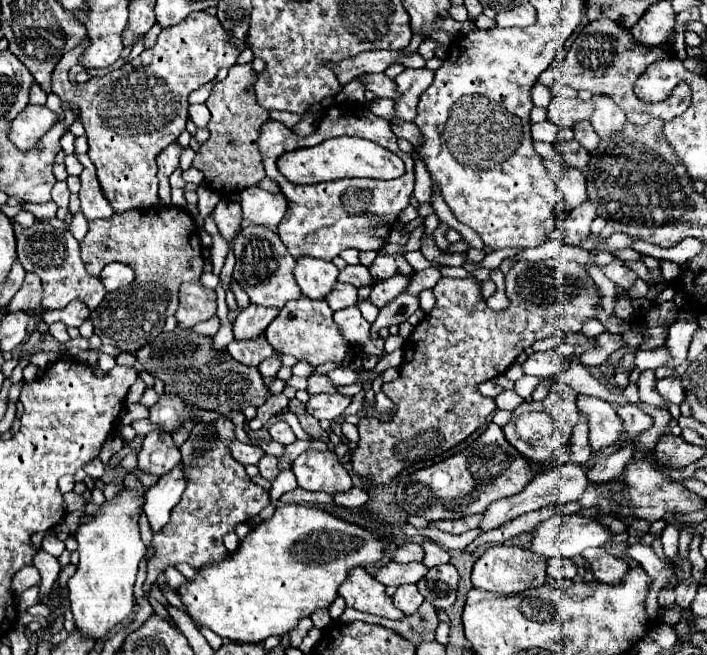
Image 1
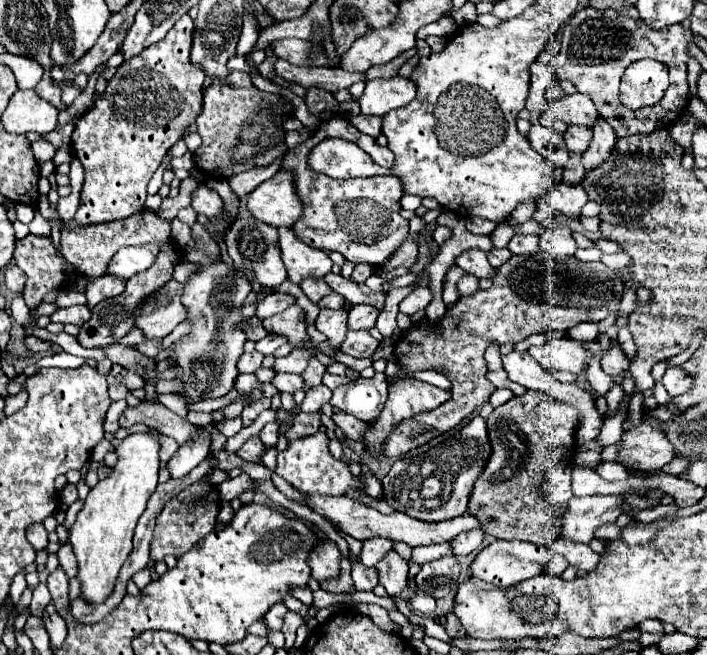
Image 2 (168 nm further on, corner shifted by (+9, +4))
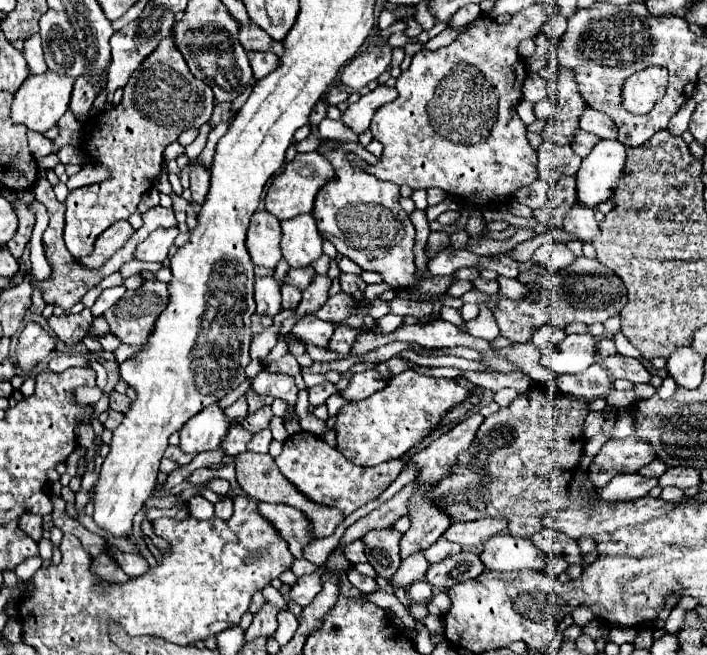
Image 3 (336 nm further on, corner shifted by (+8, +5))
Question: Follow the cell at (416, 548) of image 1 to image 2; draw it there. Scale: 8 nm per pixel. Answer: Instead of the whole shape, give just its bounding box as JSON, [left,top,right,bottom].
[359,538,393,566]

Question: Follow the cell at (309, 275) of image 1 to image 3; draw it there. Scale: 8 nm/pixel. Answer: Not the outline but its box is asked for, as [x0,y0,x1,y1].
[280,213,322,267]

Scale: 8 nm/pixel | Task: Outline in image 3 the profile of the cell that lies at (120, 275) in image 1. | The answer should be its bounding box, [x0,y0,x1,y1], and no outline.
[136,227,180,261]

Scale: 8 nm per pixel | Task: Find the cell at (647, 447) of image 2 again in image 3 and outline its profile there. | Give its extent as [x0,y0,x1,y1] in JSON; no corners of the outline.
[588,437,656,489]

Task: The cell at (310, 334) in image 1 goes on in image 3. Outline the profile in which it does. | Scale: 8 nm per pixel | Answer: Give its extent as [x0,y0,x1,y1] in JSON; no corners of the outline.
[254,276,281,317]

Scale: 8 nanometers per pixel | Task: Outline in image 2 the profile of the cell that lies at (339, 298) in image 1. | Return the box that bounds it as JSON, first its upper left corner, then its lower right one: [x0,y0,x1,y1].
[301,278,333,302]

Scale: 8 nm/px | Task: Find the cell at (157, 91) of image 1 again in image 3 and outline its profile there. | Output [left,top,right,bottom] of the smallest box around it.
[64,37,212,259]

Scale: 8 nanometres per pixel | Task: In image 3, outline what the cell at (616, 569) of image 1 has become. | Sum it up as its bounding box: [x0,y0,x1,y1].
[530,527,582,563]

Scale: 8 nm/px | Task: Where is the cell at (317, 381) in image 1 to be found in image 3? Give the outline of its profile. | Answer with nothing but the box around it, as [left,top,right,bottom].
[252,371,298,413]

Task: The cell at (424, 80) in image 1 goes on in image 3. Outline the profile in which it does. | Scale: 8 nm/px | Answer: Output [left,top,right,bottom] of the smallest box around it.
[340,85,396,135]

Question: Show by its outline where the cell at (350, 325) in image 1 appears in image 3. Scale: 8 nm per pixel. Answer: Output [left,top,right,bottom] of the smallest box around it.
[290,315,334,347]

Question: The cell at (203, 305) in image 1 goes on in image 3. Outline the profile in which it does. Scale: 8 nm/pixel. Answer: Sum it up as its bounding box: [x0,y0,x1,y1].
[104,279,168,345]

